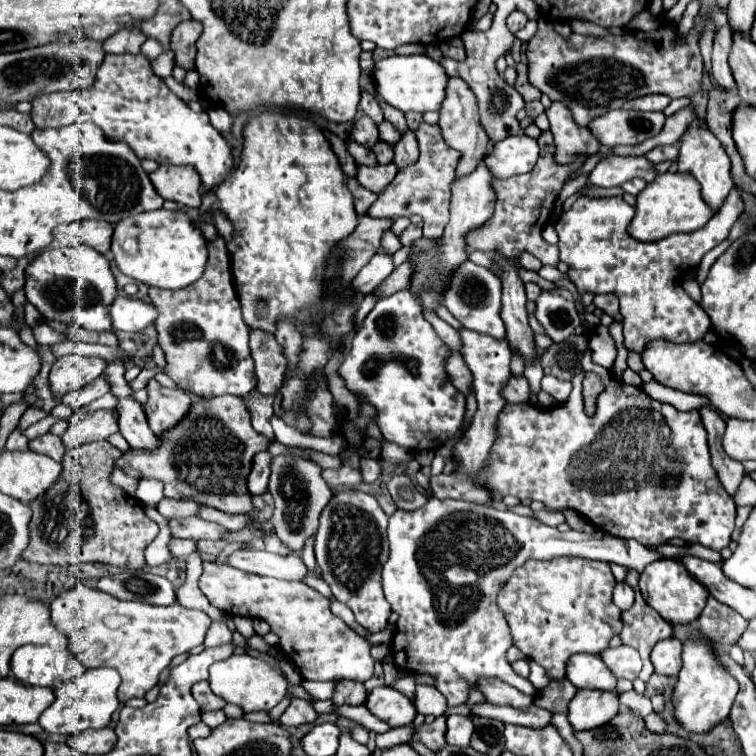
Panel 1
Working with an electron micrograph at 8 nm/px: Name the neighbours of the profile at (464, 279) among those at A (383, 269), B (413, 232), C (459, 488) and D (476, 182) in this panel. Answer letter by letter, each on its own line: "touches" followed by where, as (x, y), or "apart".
A: apart
B: apart
C: touches (483, 334)
D: touches (450, 278)

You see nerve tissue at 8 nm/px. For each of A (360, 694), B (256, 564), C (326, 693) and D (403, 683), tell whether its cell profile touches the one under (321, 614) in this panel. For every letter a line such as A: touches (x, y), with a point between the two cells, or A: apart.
A: touches (352, 680)
B: touches (262, 575)
C: touches (320, 681)
D: apart

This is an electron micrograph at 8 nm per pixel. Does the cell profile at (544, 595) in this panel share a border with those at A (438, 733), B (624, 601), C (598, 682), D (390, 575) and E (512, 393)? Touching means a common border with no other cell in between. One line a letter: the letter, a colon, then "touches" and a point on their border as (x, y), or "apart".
A: apart
B: touches (612, 599)
C: touches (572, 656)
D: touches (521, 565)
E: apart

